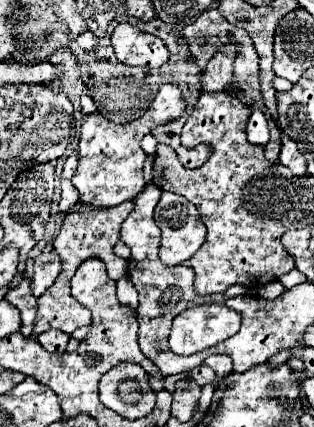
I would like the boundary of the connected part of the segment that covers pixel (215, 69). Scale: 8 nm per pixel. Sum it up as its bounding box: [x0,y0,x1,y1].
[200,55,232,91]

